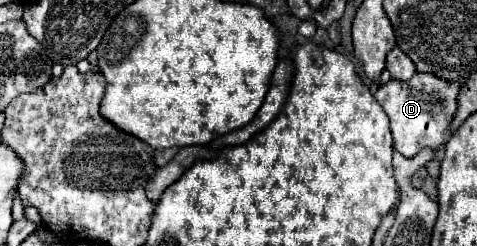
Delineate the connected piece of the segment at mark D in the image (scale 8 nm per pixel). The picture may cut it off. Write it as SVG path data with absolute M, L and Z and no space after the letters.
M416 72L410 82L390 80L390 82L378 86L374 96L390 118L394 148L402 156L412 158L422 148L438 150L444 144L444 134L446 134L450 120L458 106L458 102L456 102L458 90L460 90L460 82L444 82L444 80L436 78L434 74L420 74L420 72Z

